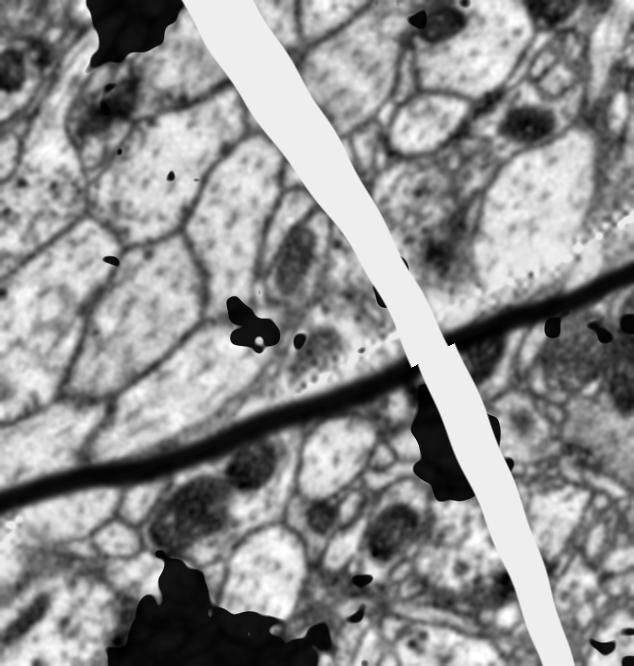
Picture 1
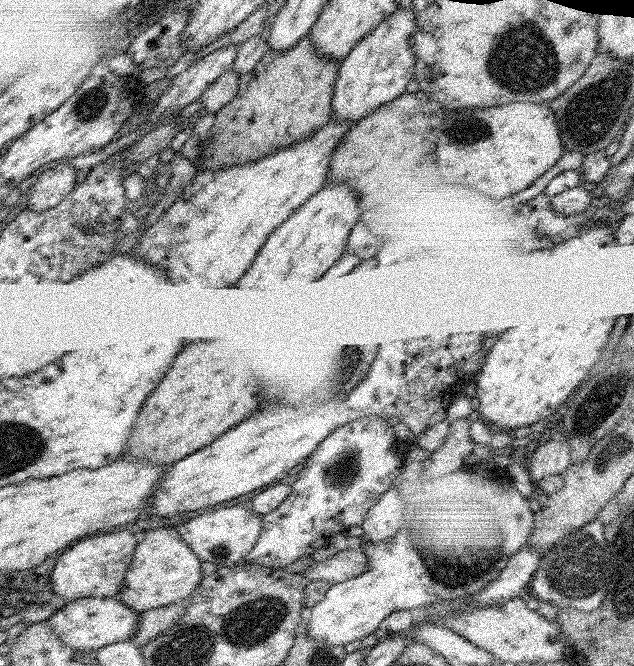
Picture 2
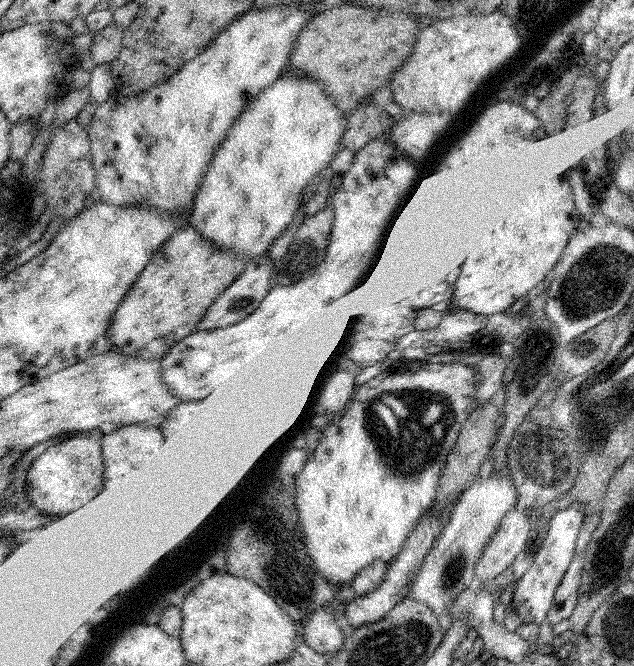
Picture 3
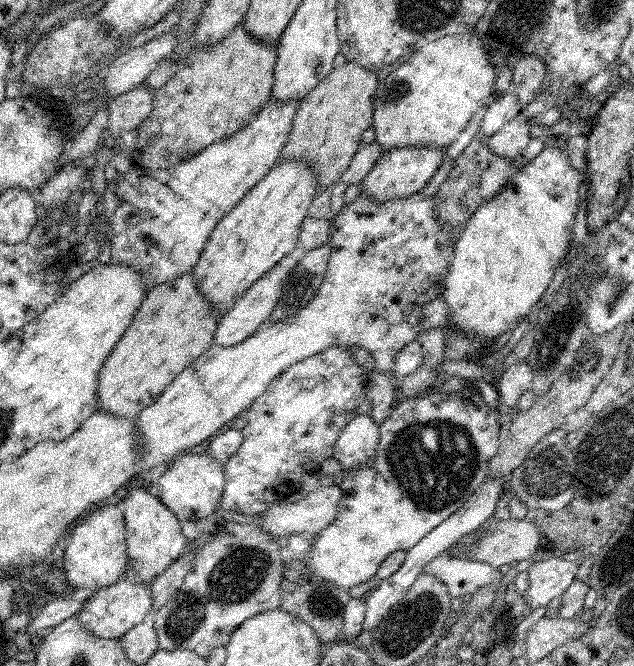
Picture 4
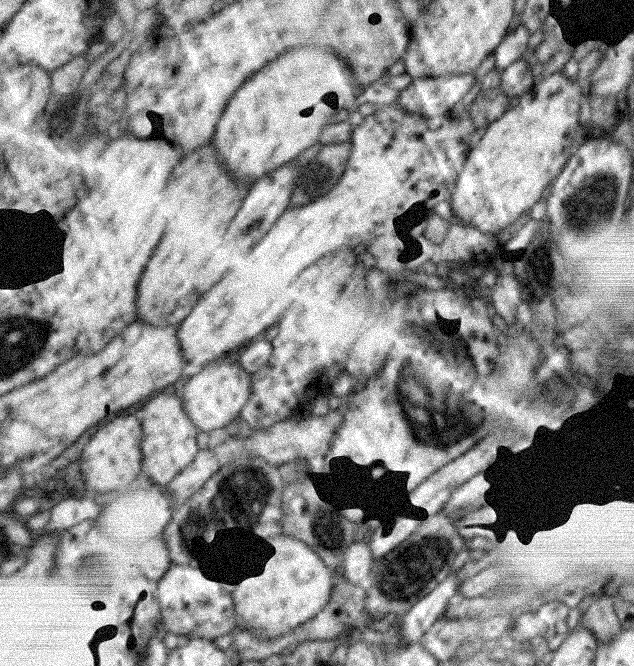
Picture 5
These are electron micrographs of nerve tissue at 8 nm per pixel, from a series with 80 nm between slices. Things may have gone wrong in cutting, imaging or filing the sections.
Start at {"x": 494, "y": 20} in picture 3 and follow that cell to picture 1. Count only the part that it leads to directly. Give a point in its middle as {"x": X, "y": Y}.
{"x": 473, "y": 45}

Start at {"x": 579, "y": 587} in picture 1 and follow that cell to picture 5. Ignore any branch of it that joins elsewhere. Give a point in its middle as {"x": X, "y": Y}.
{"x": 551, "y": 620}

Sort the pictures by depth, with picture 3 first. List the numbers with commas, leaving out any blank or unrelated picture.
3, 5, 4, 2, 1

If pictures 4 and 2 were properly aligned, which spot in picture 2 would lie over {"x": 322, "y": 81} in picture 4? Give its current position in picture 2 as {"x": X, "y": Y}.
{"x": 391, "y": 97}

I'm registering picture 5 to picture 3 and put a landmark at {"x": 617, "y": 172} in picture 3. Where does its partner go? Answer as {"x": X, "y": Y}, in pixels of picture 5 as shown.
{"x": 633, "y": 99}

